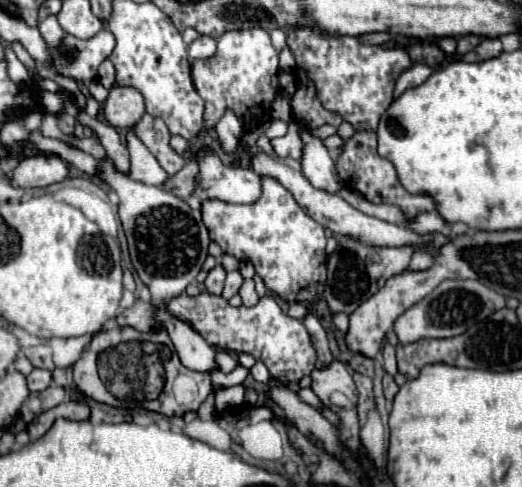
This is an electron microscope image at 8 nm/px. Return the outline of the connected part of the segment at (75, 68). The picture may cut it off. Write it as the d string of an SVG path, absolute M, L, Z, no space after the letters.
M103 29L99 35L93 35L91 39L83 41L73 35L65 35L61 45L51 51L53 69L69 79L75 79L79 83L87 83L95 79L97 67L103 59L111 55L115 47L115 37L111 31Z

